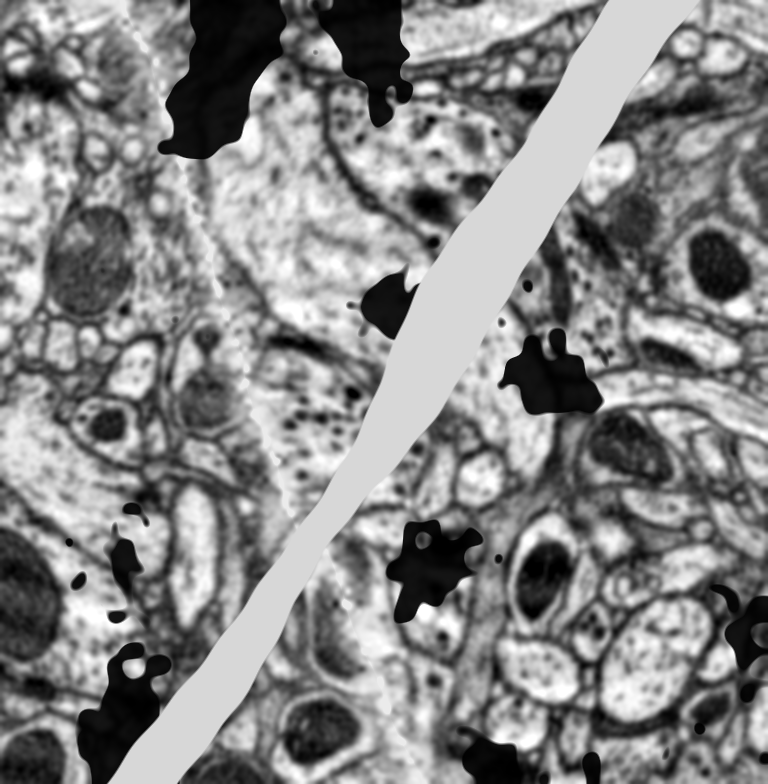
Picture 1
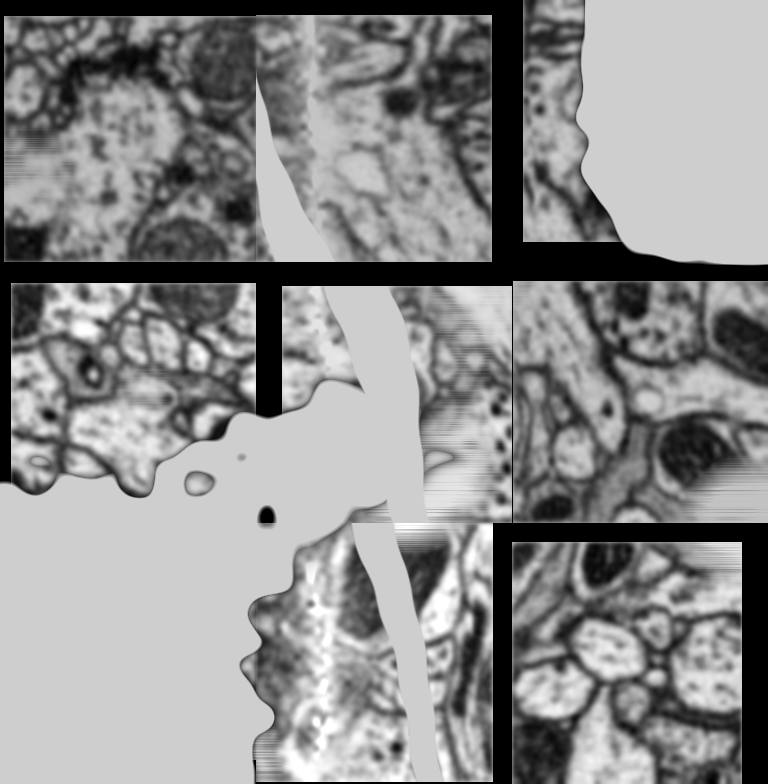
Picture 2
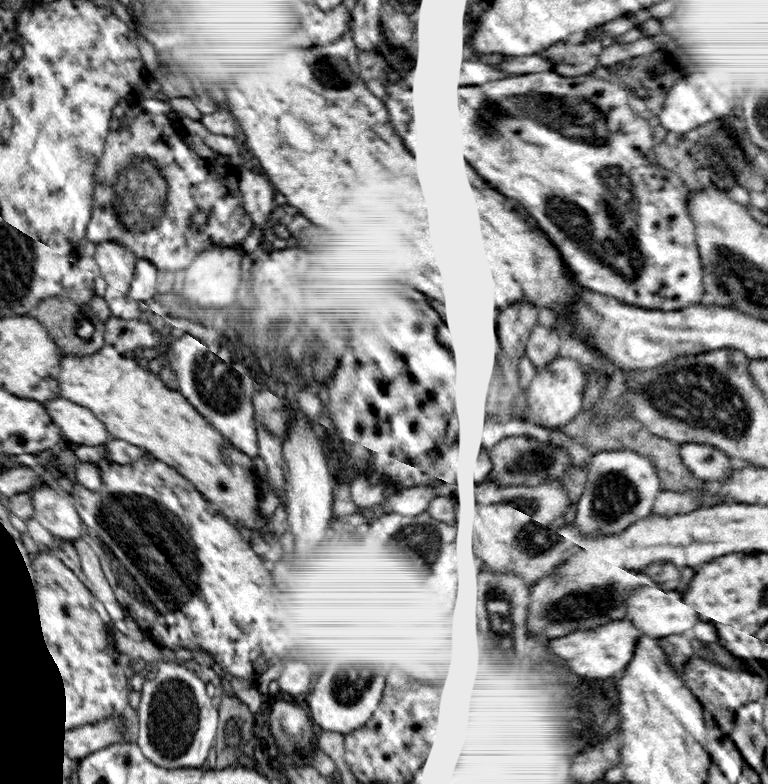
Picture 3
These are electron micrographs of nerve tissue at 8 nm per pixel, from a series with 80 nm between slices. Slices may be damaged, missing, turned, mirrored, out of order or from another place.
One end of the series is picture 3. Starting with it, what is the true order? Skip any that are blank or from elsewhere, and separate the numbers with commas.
3, 2, 1

